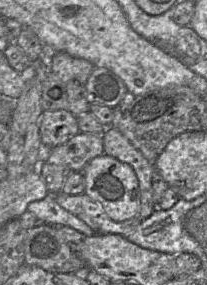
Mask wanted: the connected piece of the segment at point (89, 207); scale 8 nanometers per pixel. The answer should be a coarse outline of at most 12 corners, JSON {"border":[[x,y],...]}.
{"border":[[58,193],[56,201],[85,222],[94,234],[126,236],[142,222],[107,216],[85,193]]}

